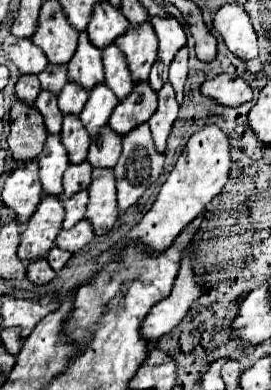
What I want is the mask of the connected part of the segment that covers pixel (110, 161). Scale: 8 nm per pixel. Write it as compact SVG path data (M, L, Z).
M108 126L100 132L100 138L92 140L90 152L88 152L88 162L94 168L114 168L122 152L122 138L116 138Z

